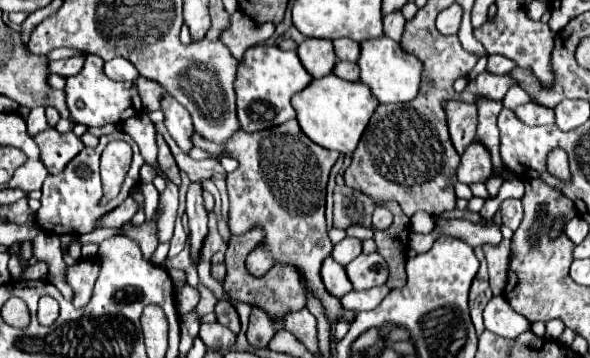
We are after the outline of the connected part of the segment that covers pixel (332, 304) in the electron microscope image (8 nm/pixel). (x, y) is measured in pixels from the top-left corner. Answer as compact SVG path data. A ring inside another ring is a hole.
M296 119L256 133L246 133L244 129L238 129L222 145L194 133L192 145L204 149L210 155L210 159L220 161L220 157L234 157L240 163L240 167L228 177L230 233L240 235L256 225L260 225L266 231L264 245L260 245L260 249L254 249L248 255L248 271L252 275L264 275L272 261L284 261L288 265L294 265L302 269L304 277L308 277L308 285L316 289L316 297L324 301L324 309L330 321L338 321L340 317L354 319L356 313L346 311L336 297L326 293L324 283L320 279L320 265L326 257L332 255L334 249L326 231L324 197L328 173L340 153L312 143L302 133Z

